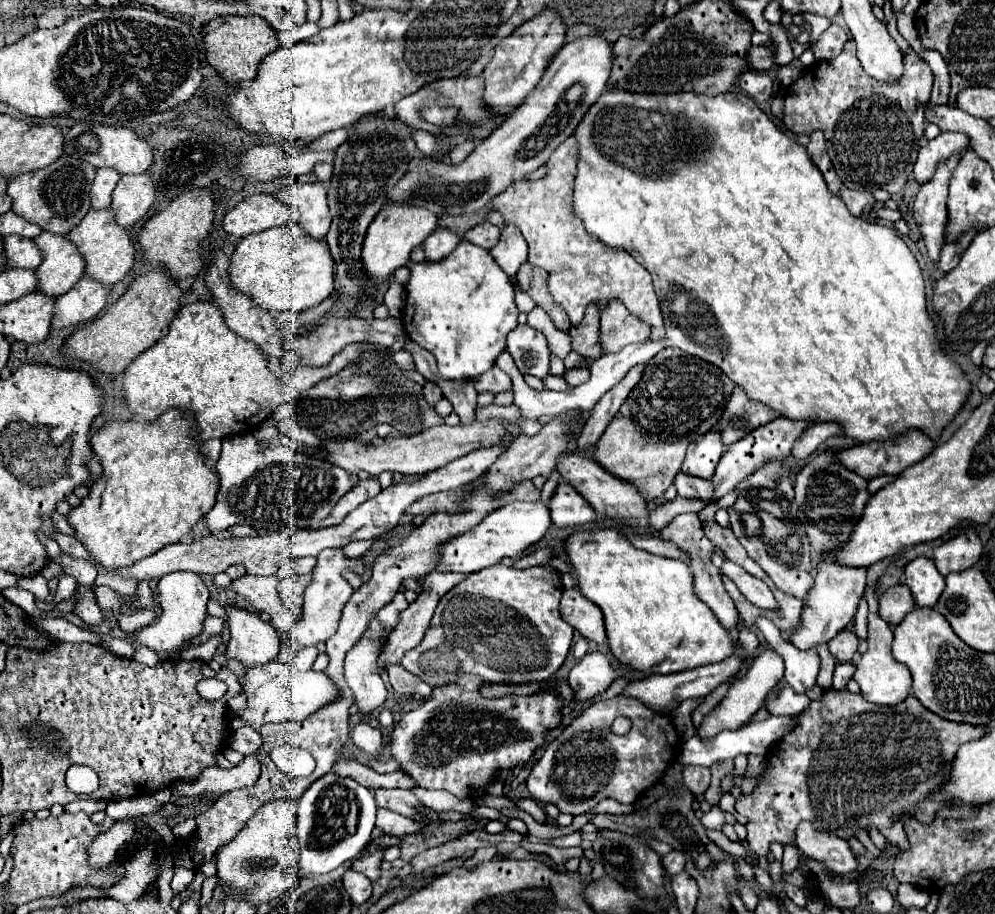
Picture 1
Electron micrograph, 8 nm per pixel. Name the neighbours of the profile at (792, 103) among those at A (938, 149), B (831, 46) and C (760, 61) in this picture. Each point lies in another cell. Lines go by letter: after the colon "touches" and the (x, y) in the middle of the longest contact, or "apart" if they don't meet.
A: touches (916, 158)
B: touches (834, 56)
C: apart

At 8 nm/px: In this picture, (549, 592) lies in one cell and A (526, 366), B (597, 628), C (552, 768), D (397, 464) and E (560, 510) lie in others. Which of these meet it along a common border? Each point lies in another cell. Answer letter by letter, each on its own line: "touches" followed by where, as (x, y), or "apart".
A: apart
B: touches (560, 612)
C: apart
D: apart
E: apart

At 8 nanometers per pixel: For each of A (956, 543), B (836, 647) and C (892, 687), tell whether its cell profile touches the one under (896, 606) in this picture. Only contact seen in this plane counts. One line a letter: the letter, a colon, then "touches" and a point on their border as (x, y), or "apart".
A: apart
B: apart
C: touches (882, 618)

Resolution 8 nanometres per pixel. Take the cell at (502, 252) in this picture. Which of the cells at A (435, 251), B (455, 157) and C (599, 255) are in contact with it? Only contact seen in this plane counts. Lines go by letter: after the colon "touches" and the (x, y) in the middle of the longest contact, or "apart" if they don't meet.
A: apart
B: apart
C: touches (522, 237)

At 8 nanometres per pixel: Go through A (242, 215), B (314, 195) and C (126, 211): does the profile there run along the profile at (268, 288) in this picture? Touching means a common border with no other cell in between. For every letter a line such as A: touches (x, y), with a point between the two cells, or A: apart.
A: touches (268, 229)
B: touches (305, 231)
C: apart

